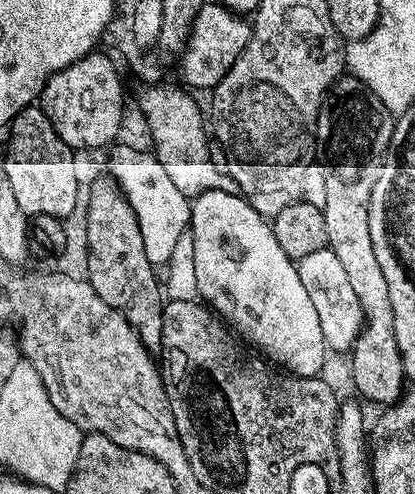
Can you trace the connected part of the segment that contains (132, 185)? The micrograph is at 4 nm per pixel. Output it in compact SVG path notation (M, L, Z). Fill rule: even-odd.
M162 164L158 168L108 168L108 172L118 188L125 193L140 222L148 260L156 266L164 266L172 256L177 239L189 229L191 201L176 189Z

